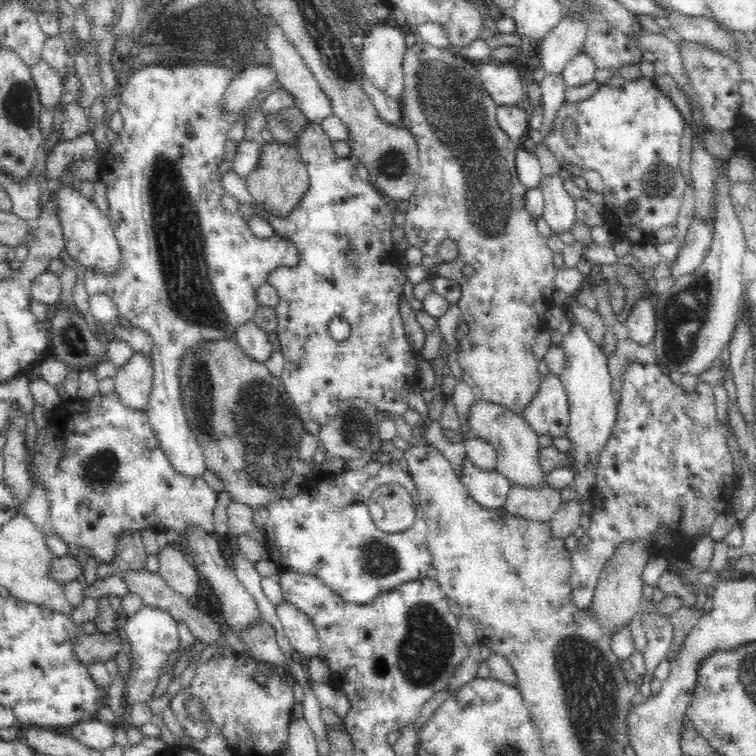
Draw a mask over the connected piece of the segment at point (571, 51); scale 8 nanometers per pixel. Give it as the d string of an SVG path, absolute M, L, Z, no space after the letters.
M581 20L560 22L536 45L535 52L545 75L560 75L564 65L580 53L585 28Z

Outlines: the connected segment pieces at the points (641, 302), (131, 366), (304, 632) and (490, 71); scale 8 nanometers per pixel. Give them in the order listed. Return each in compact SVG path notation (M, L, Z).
M643 295L632 304L630 314L624 323L627 337L638 344L650 344L654 336L655 316L654 303Z
M134 352L132 359L114 377L115 396L129 412L145 412L153 388L153 368L142 352Z
M284 602L275 607L288 643L307 659L319 656L320 640L312 621L300 609Z
M476 63L484 88L496 106L518 107L522 104L524 88L517 65L512 63Z

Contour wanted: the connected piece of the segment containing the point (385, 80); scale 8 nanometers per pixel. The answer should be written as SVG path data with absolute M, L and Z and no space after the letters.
M380 21L370 25L370 29L372 31L367 37L363 37L363 48L359 51L365 78L372 83L374 88L400 103L403 100L405 79L401 67L401 53L406 47L404 37L402 37L403 28L389 21Z

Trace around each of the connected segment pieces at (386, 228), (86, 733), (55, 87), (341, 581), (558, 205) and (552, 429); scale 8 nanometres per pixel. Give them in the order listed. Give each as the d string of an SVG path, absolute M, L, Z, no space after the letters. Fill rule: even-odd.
M309 120L296 136L292 135L291 144L307 169L306 192L284 216L268 212L258 202L251 206L253 216L268 222L276 236L292 239L301 254L300 267L272 271L267 280L277 294L273 307L276 313L275 332L280 341L280 353L284 357L282 383L301 421L315 422L320 428L334 420L342 402L352 398L372 404L377 411L388 411L393 416L404 418L409 407L408 394L417 388L420 380L417 354L413 353L406 341L404 320L400 314L407 277L396 262L398 258L390 258L390 252L394 250L394 240L390 235L394 226L393 212L386 204L384 195L372 184L362 181L349 159L336 156L333 141L328 138L321 121ZM348 262L355 262L359 269L355 277L344 274L344 266ZM332 316L342 316L350 324L352 330L348 338L336 340L330 334L328 324Z
M103 719L82 721L70 727L68 734L84 746L103 751L114 745L114 727Z
M40 60L31 68L31 78L42 110L54 110L60 104L61 99L60 77L54 73L54 69Z
M378 459L370 461L358 470L344 469L334 473L333 479L318 482L308 490L302 489L297 496L288 502L270 502L268 517L265 523L266 551L277 562L280 568L298 568L302 572L316 573L328 586L344 600L365 605L371 603L380 593L391 588L410 582L411 580L426 578L431 565L431 554L427 545L427 524L425 515L421 512L416 484L409 471L404 471L395 462L380 462ZM399 482L413 497L417 514L410 528L394 534L386 534L376 528L368 512L367 501L371 493L382 484Z
M549 177L546 184L542 184L544 210L542 219L550 226L554 234L561 235L569 231L575 219L575 199L571 199L562 189L558 178Z
M554 372L543 376L537 392L520 414L538 436L564 437L569 417L561 376Z

